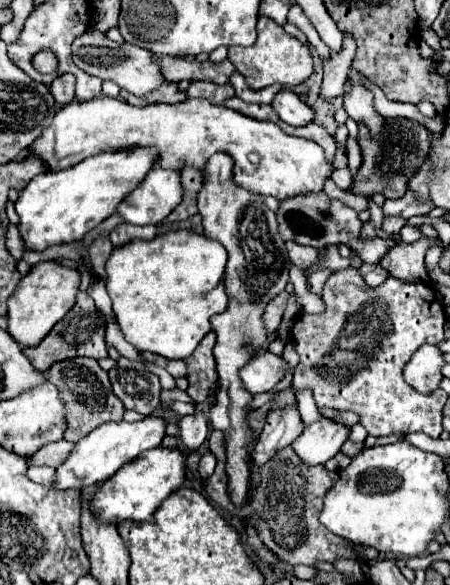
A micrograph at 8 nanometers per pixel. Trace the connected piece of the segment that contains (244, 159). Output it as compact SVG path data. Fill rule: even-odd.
M94 98L64 106L52 126L48 126L38 142L30 146L30 154L42 158L50 170L70 168L84 158L110 150L126 150L132 146L156 146L160 150L158 166L180 170L182 166L204 168L214 152L226 152L234 158L234 182L246 190L278 200L292 194L322 192L324 182L332 176L332 166L324 158L324 150L310 140L286 134L278 124L246 118L232 108L216 106L202 100L184 100L176 104L130 106L120 98Z

